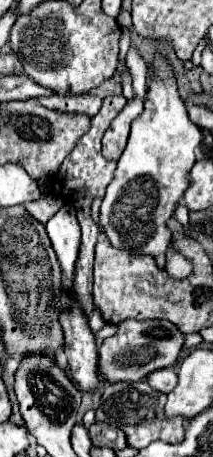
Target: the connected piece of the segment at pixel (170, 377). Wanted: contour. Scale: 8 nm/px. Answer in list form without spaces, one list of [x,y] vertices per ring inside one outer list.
[[[162,368],[162,370],[158,370],[158,372],[148,374],[146,380],[148,380],[148,384],[150,384],[154,390],[168,394],[168,392],[172,392],[174,386],[176,386],[176,372],[174,372],[174,368]]]

